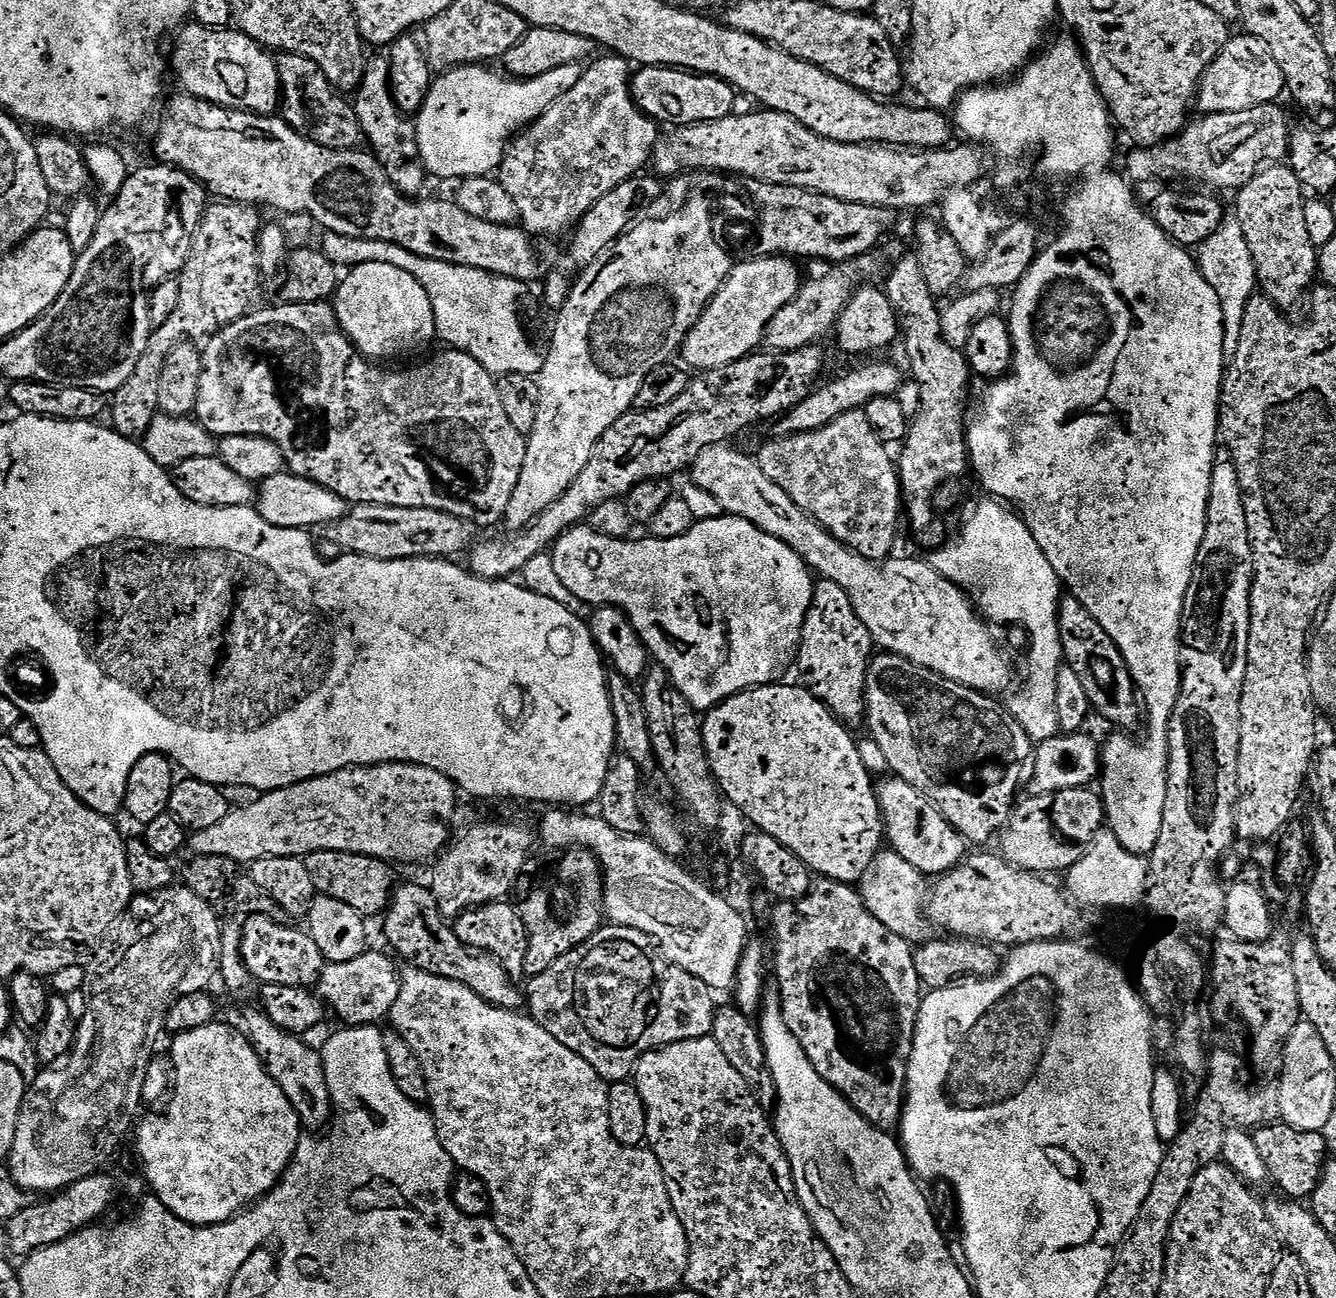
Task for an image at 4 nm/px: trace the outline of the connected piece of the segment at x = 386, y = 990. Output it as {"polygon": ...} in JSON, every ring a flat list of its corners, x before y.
{"polygon":[[365,950,358,958,350,958,350,962,324,965,318,995,331,1011,332,1008,336,1011,338,1019,345,1020,345,1025,379,1025,379,1020,387,1021,391,1017,394,1002,398,1000,401,969,396,968,397,961,391,955,383,956,380,952,372,951]]}

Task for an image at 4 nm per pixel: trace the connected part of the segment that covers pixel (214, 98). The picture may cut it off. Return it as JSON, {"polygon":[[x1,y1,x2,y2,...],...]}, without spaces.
{"polygon":[[188,22,175,33,176,41,170,52,170,72,176,75,180,83,179,91,196,96,211,104,223,108,238,108,241,112,256,112,259,116,271,116,281,107,280,79,276,70,276,61,269,49,254,42,246,34,227,28,207,28,204,24]]}

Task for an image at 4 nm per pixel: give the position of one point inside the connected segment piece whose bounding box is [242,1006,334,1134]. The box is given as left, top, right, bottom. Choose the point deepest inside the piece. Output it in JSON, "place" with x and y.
{"place":[299,1070]}

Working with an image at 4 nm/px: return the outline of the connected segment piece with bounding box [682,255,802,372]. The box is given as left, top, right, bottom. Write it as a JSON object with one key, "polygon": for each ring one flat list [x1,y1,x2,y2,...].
{"polygon":[[787,255,756,256,751,259,741,264,740,261,733,263,732,273,725,278,723,286,688,332,682,345,682,357,689,369,709,372,752,355,764,344,764,331,768,329,774,314,778,314,782,306,800,293,802,275]]}

